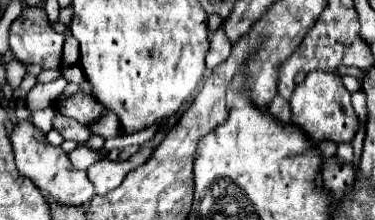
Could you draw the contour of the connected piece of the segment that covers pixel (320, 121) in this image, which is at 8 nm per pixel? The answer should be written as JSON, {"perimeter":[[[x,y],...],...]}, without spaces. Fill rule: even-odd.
{"perimeter":[[[311,71],[307,73],[305,81],[299,83],[289,99],[291,105],[291,119],[305,127],[311,141],[318,146],[324,139],[331,139],[335,143],[351,143],[357,129],[359,119],[351,107],[351,93],[343,87],[341,77],[333,71]]]}

